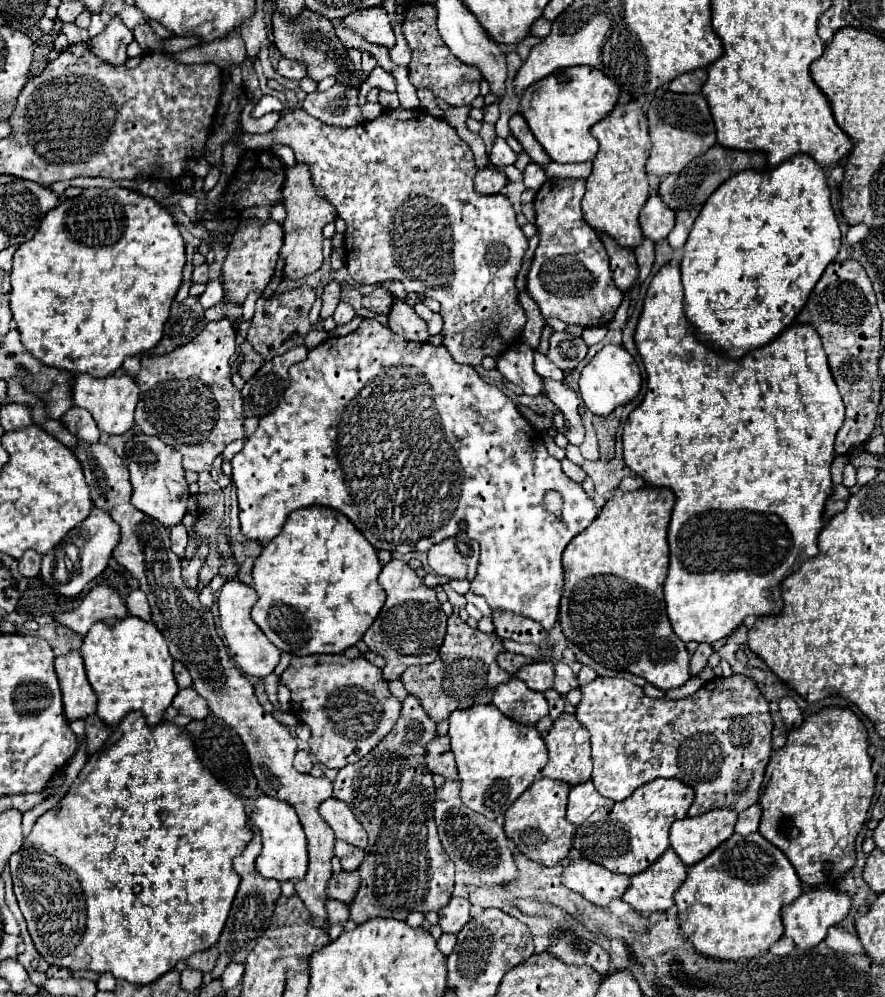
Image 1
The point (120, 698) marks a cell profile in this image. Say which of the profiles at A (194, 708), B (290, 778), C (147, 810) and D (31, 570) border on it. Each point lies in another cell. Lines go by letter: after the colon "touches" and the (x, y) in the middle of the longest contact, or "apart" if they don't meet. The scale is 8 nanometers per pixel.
A: touches (174, 696)
B: touches (164, 637)
C: touches (143, 716)
D: apart

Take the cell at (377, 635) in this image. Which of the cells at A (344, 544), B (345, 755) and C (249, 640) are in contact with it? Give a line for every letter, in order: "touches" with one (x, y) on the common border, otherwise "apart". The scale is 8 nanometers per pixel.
A: touches (383, 603)
B: touches (383, 677)
C: apart

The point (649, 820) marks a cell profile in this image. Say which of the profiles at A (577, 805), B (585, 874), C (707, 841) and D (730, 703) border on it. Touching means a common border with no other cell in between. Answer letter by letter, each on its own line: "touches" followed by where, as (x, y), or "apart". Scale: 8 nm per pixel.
A: touches (594, 812)
B: touches (605, 867)
C: touches (669, 829)
D: touches (665, 778)

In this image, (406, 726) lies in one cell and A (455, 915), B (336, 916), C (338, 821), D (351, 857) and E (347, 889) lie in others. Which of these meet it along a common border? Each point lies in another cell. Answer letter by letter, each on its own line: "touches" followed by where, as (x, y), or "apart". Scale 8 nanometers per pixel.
A: touches (445, 905)
B: touches (349, 911)
C: touches (355, 818)
D: touches (363, 860)
E: touches (359, 886)

